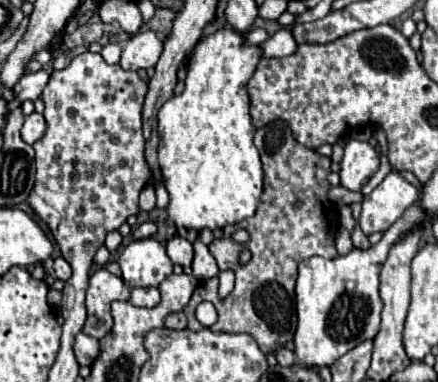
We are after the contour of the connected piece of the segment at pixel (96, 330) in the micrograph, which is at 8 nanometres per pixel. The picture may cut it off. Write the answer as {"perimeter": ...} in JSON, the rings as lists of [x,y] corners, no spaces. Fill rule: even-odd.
{"perimeter":[[[106,268],[96,270],[90,276],[90,286],[86,292],[88,318],[82,332],[100,340],[112,328],[110,304],[114,300],[128,300],[128,298],[130,298],[130,288],[122,282],[122,278],[110,274]]]}

